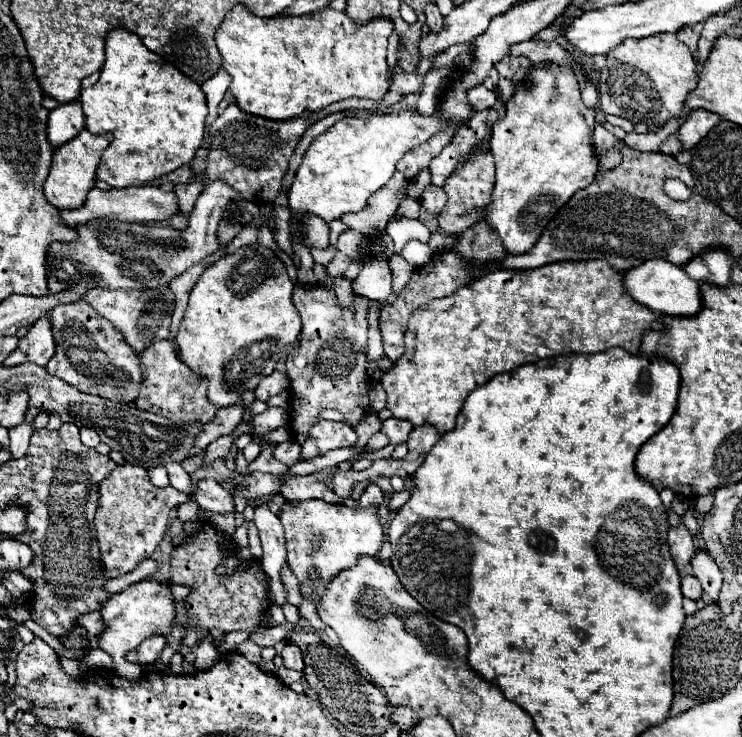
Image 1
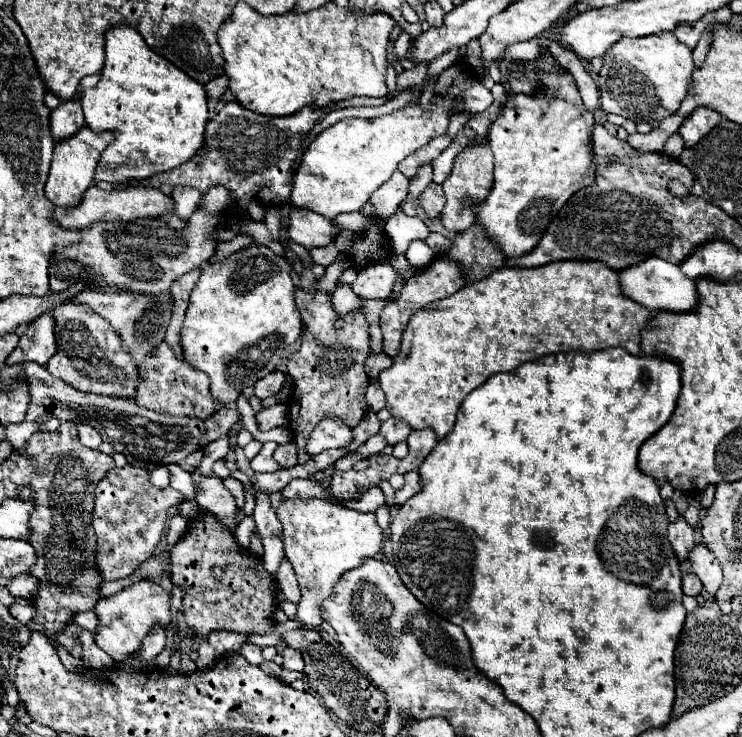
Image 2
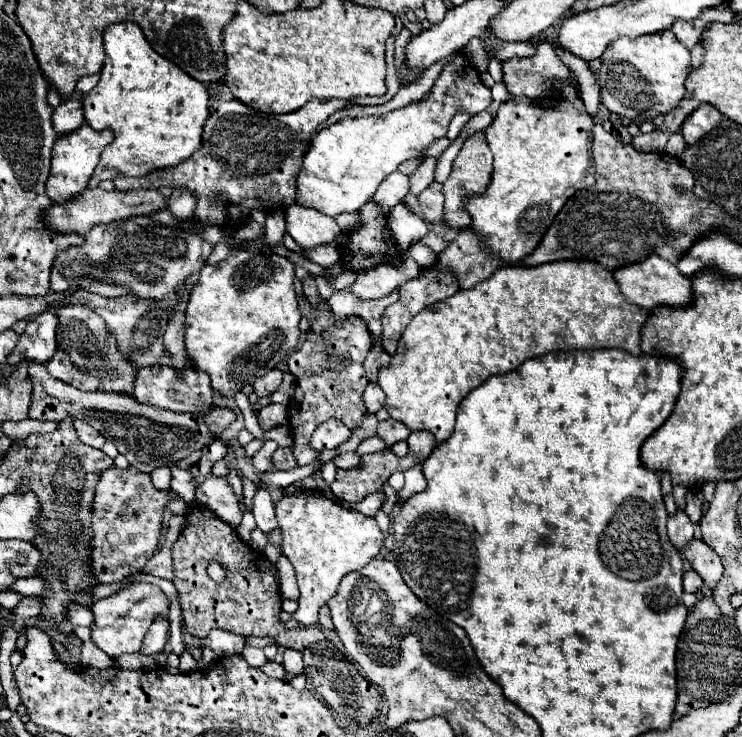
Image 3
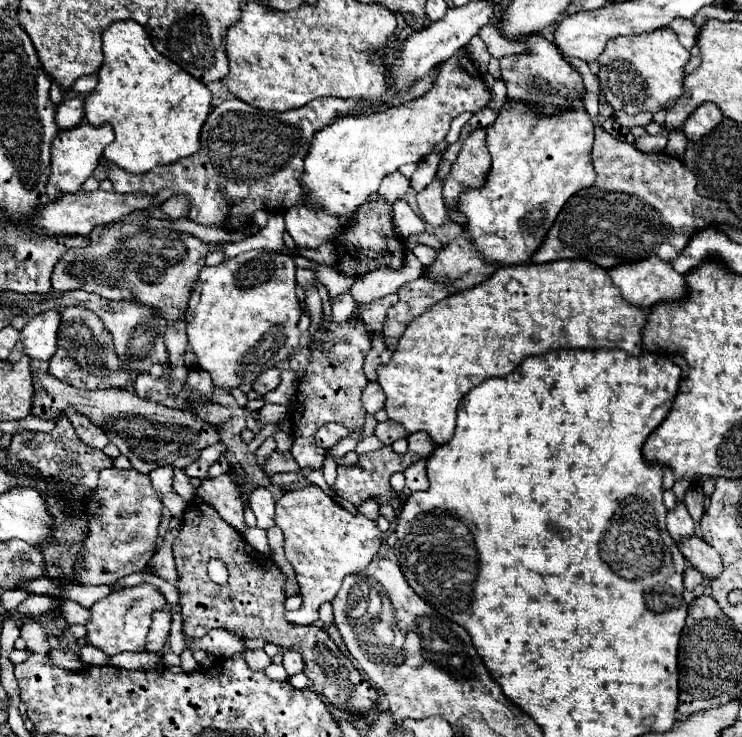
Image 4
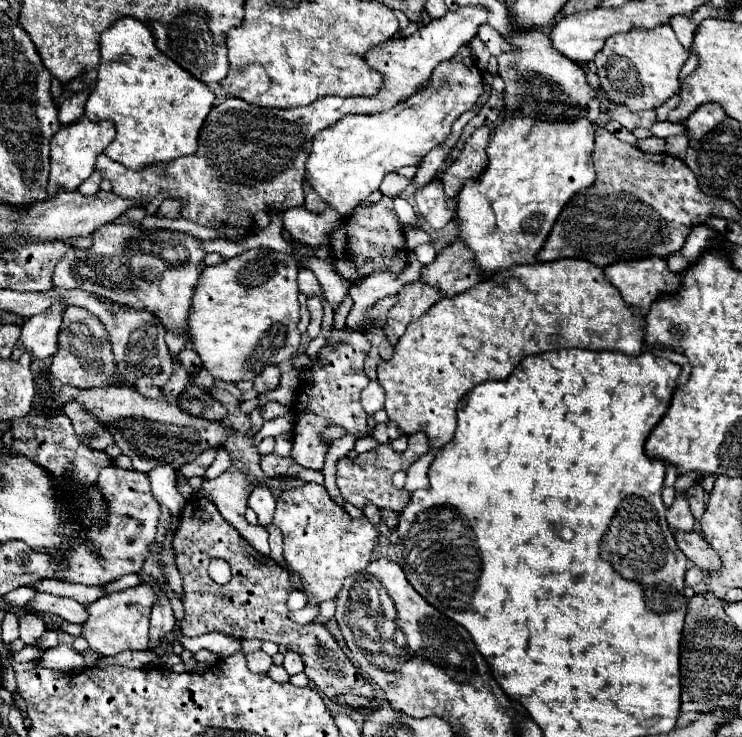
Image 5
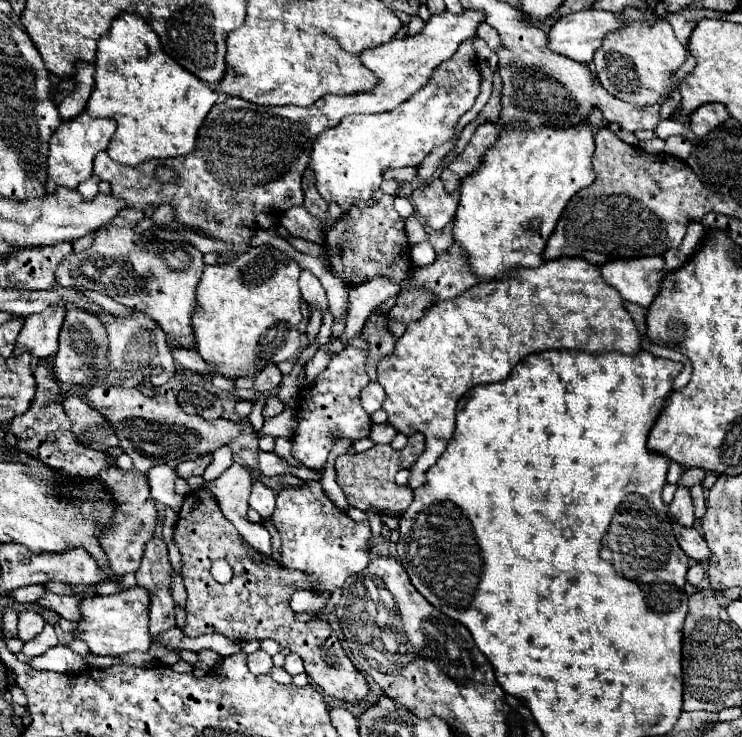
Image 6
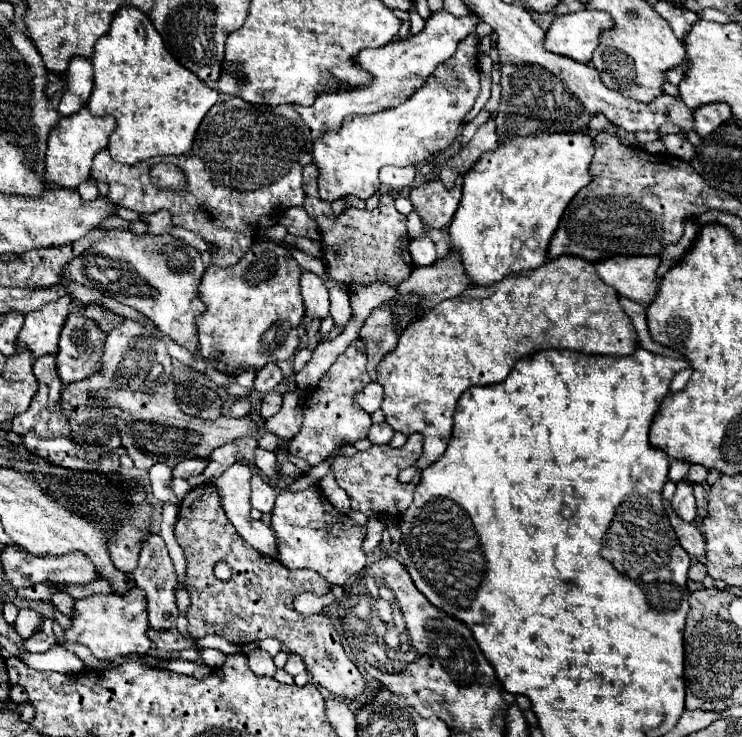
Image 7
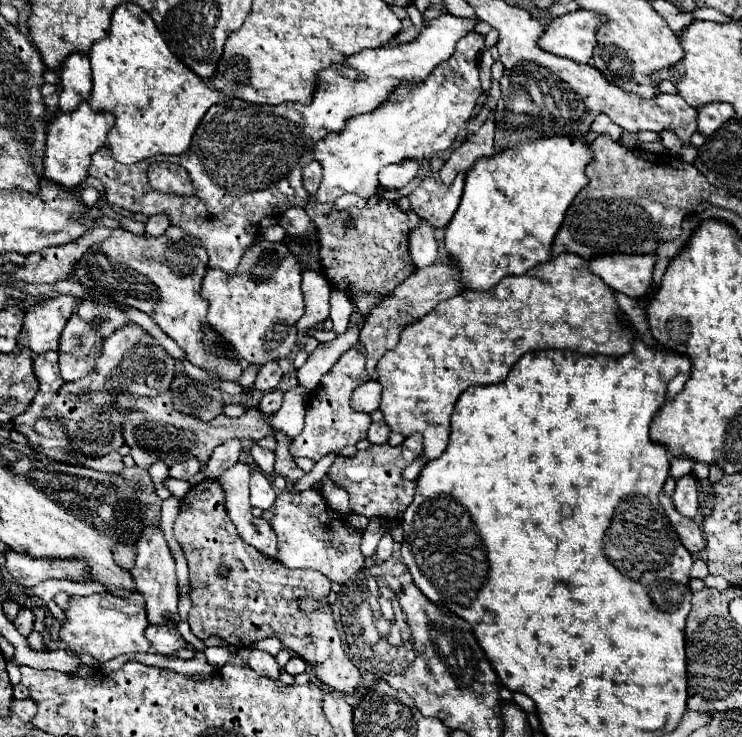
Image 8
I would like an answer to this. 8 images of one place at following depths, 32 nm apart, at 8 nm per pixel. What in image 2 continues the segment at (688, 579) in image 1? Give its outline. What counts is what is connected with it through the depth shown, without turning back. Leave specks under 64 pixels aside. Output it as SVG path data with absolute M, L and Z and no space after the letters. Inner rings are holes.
M686 572L682 576L682 590L684 594L690 594L690 596L698 596L702 592L702 584L694 572Z

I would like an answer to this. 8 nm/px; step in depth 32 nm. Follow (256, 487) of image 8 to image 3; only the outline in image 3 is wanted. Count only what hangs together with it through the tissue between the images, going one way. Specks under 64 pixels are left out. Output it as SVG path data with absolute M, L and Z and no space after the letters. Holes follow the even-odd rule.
M258 488L252 500L252 514L256 518L256 524L262 532L270 532L272 528L278 528L274 518L274 502L270 498L270 492L264 488Z

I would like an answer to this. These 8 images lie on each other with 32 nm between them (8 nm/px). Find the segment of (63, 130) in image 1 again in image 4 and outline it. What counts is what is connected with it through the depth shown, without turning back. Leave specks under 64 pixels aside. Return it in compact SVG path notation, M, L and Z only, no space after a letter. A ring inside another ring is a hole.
M76 96L68 102L58 104L56 108L56 122L60 128L74 128L84 120L84 98Z

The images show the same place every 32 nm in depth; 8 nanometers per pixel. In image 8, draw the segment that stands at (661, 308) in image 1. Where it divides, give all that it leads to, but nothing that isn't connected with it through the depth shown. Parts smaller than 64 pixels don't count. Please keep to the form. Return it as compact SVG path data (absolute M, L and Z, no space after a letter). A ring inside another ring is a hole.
M608 254L588 260L590 270L600 276L612 290L624 292L634 300L640 300L652 292L654 264L656 258L652 254Z

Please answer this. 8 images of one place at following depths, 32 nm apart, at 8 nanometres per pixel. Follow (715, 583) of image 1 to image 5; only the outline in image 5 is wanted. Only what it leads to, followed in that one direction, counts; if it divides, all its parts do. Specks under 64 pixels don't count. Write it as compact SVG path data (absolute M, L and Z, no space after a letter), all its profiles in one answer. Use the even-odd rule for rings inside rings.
M674 532L678 548L702 570L716 570L720 568L720 560L716 552L706 544L706 540L698 532Z

